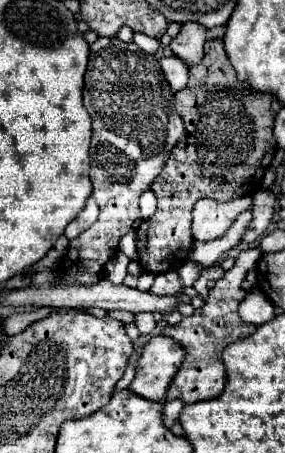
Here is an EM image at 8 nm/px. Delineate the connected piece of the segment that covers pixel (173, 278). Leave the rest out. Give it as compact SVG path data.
M169 270L167 274L157 274L157 280L155 284L151 286L151 294L157 294L157 296L165 296L165 294L177 294L181 292L183 286L177 278L177 272L175 270Z

